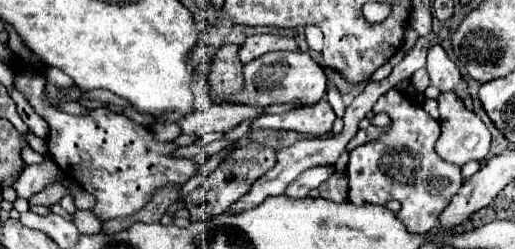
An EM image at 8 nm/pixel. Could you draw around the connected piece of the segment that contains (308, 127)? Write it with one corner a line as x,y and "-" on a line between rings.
321,100
317,104
311,106
301,106
301,108
293,108
287,110
283,114
265,114
261,118
257,118
252,123
247,138
251,137
251,130
257,128
277,128
277,130
295,130
295,132
303,132
303,134
315,134
315,136
323,136
327,132
331,132
335,120
335,112
331,108
331,104
327,100

